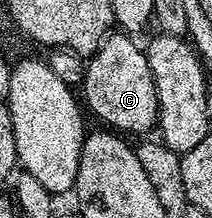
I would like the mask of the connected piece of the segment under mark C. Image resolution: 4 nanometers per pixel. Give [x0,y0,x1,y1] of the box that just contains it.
[80,32,158,136]

